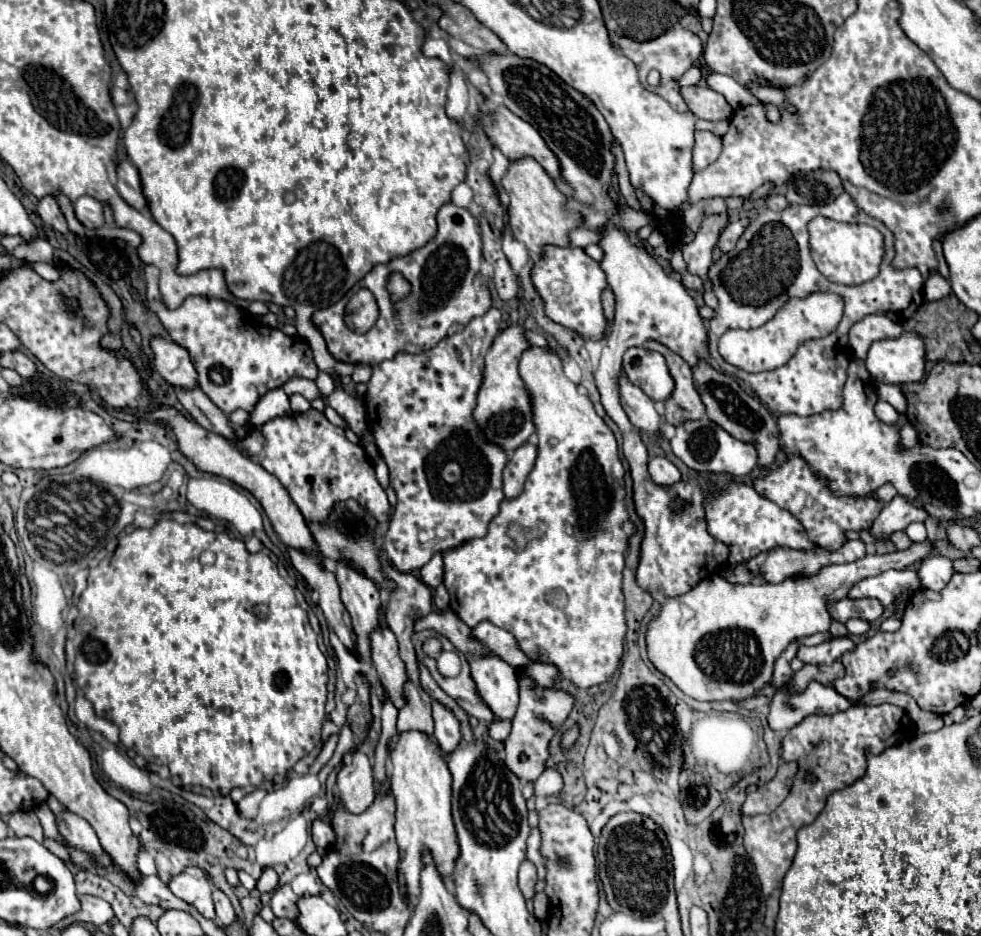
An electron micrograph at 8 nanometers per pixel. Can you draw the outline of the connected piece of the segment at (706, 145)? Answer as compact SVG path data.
M696 132L696 146L694 146L694 172L704 170L710 166L722 150L722 140L718 136L712 136L712 132Z

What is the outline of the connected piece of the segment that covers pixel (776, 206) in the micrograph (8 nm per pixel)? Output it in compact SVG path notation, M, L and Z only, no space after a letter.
M768 194L768 196L764 198L764 204L766 204L766 208L770 208L770 210L784 210L784 208L788 206L788 200L786 200L784 196L780 196L780 194Z

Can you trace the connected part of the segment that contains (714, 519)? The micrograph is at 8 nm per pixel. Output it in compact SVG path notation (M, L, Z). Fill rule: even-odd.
M730 484L722 494L714 494L706 504L708 516L708 532L726 542L730 546L730 558L754 558L760 552L770 550L772 546L786 548L810 548L810 540L806 538L800 520L796 520L788 510L780 508L772 500L760 496L754 488L744 484Z

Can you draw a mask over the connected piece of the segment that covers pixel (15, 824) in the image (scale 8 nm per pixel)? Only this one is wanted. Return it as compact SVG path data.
M18 810L18 812L10 814L8 826L16 836L30 836L38 842L42 842L42 838L44 838L42 826L40 826L40 822L32 810Z

